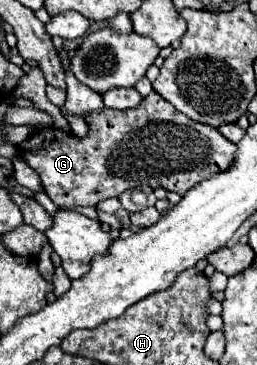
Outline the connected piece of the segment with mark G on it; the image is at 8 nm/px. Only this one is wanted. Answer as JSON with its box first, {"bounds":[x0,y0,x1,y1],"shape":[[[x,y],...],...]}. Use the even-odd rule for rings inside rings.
{"bounds":[17,90,237,206],"shape":[[[151,90],[139,106],[129,110],[89,112],[83,116],[89,132],[79,138],[57,128],[31,132],[17,150],[39,174],[47,196],[59,206],[97,206],[105,198],[117,198],[129,188],[165,188],[183,196],[201,180],[227,170],[237,150],[219,130],[189,120],[167,100]]]}

